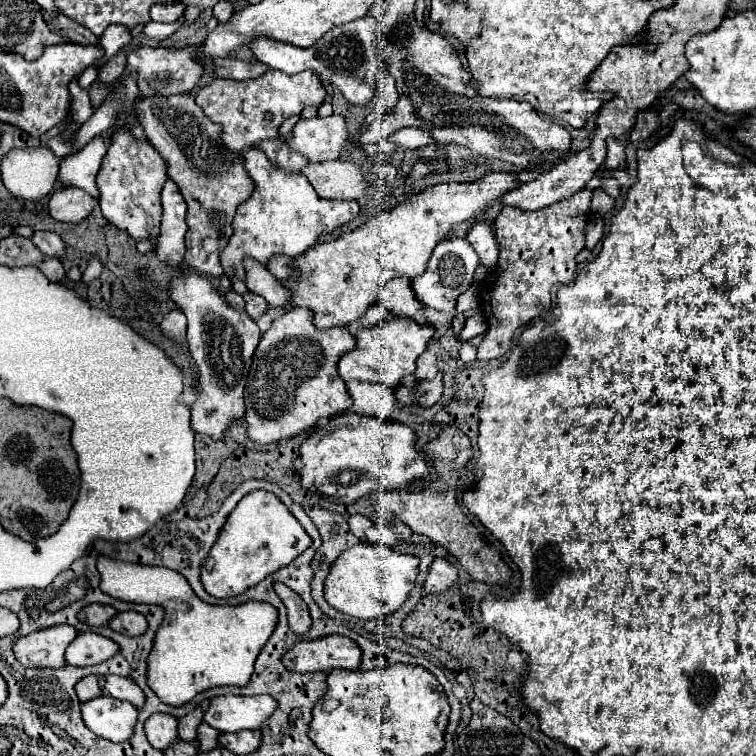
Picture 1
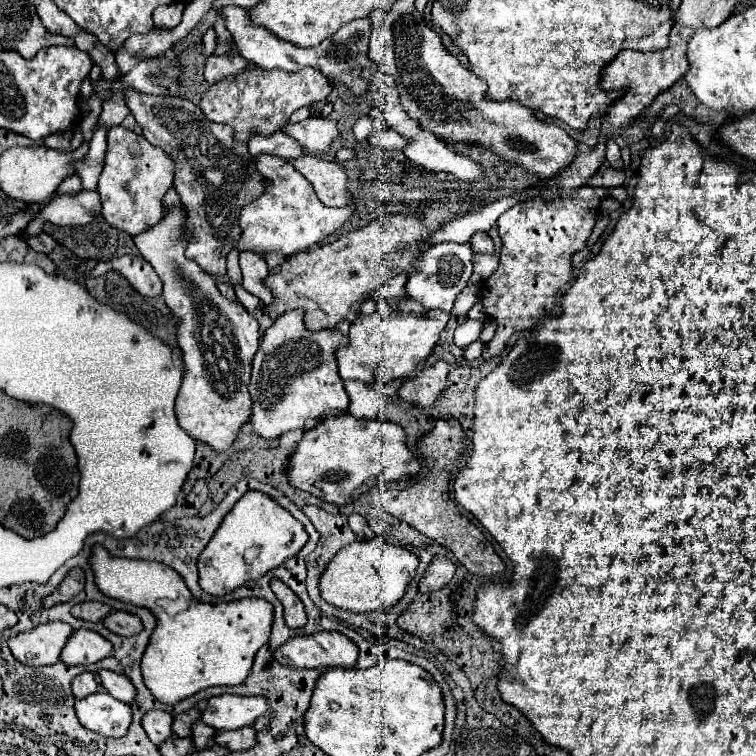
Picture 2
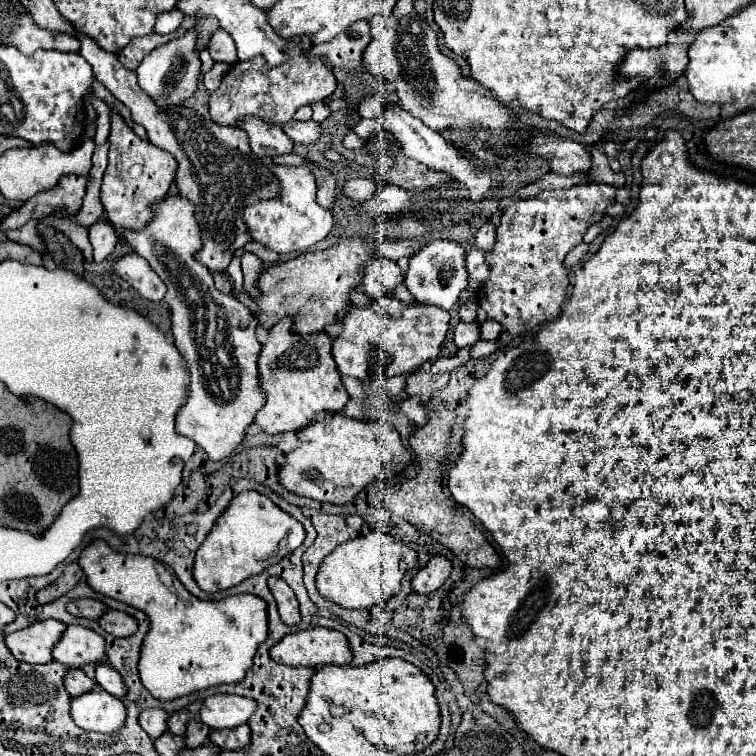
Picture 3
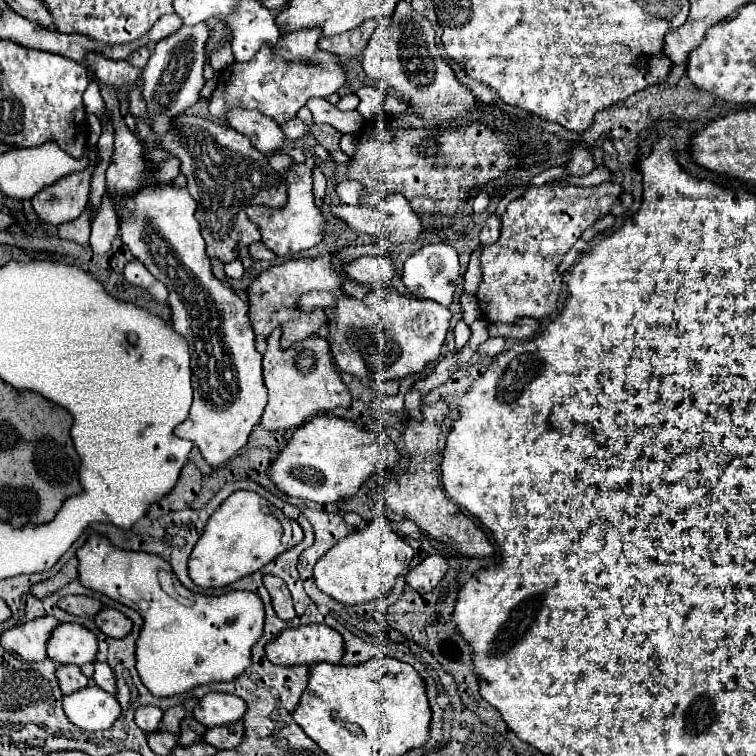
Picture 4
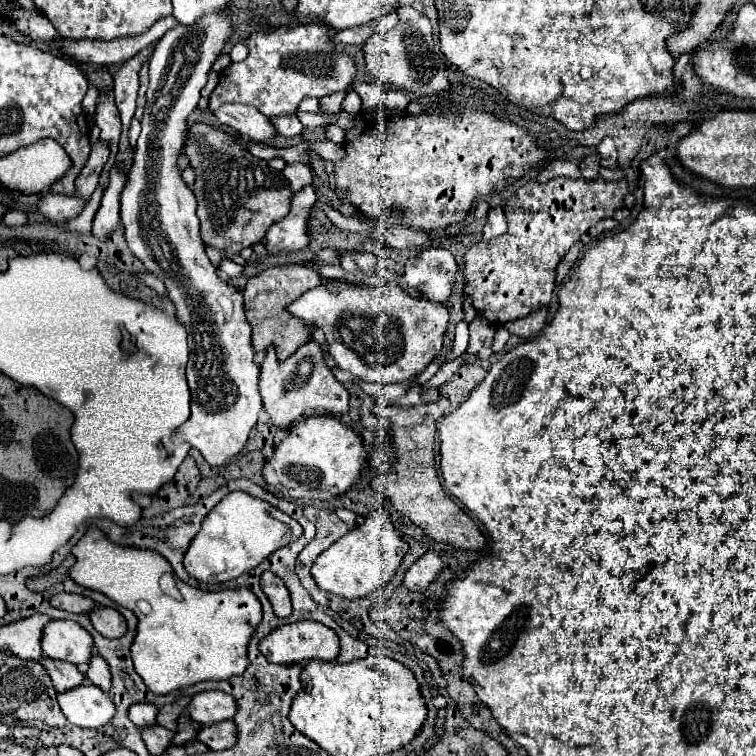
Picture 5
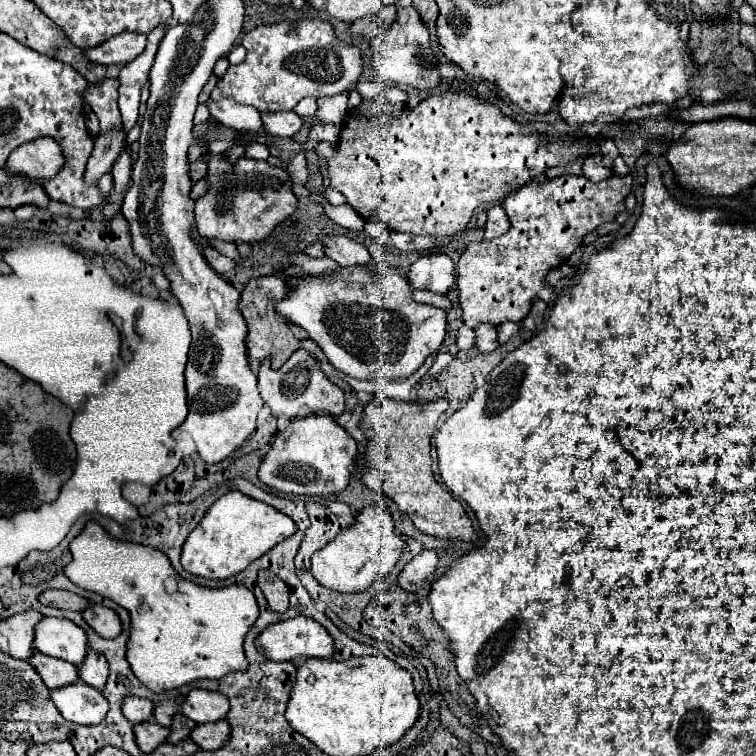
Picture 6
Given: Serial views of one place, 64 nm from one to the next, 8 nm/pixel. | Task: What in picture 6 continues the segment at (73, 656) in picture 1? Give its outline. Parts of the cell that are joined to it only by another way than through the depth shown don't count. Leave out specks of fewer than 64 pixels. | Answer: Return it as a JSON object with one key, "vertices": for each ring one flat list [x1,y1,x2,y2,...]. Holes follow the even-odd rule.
{"vertices":[[42,618,34,628,34,648,78,666,88,650,86,632,64,618]]}

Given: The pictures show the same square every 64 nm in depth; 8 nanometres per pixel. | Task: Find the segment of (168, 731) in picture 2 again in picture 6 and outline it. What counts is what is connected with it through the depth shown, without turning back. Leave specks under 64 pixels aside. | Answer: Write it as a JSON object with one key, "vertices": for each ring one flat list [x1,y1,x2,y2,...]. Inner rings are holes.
{"vertices":[[126,696,122,702,122,714,128,718,132,724,140,724,152,718,152,708,154,704,148,698,138,698,138,696]]}

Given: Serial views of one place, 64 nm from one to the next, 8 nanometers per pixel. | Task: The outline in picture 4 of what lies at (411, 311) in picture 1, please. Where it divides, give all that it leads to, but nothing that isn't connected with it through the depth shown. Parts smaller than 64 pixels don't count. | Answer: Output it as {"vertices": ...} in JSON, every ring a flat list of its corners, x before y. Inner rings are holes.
{"vertices":[[360,256,348,262,344,270,350,278,370,286,374,286,376,282,390,282,396,272,390,258,382,258,382,256]]}

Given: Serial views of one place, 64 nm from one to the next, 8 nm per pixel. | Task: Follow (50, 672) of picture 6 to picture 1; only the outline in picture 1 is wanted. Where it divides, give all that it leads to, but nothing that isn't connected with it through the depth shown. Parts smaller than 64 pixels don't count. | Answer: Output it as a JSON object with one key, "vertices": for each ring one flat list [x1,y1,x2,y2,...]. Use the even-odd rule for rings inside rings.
{"vertices":[[84,676,82,680,78,680,76,694,78,694,80,702,86,702,90,698,102,696,102,690,100,690,100,684,98,684,98,676]]}

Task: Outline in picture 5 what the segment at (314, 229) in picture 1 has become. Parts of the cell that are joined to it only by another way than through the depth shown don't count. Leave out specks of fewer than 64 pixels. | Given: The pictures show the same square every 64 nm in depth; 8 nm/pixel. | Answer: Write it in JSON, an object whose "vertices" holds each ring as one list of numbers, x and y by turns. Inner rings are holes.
{"vertices":[[306,186,298,194,292,196,292,208,282,222,276,222,266,234,266,250,272,254,292,252,298,248,306,248,310,242,308,236,308,218,310,208,316,202,316,194,312,186]]}

